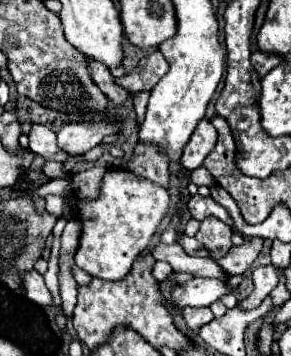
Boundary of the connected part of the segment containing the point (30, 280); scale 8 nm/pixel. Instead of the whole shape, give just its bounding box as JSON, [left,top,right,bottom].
[22,271,52,307]

